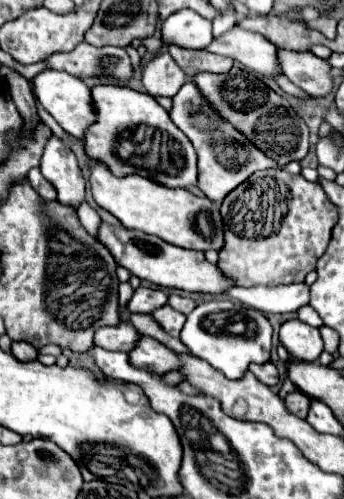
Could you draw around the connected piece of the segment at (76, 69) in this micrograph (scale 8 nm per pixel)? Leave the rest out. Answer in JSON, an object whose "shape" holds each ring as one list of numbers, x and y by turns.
{"shape":[[81,42,71,52,53,54,47,60,49,68,53,70,65,70,77,78,87,76,115,76,121,80,131,78,131,60,125,52,125,48,115,46,91,46,87,42]]}

